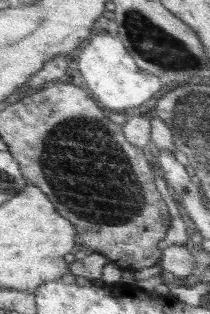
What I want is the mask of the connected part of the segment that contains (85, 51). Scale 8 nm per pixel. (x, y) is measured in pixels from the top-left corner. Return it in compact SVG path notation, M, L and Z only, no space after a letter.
M98 31L88 42L89 44L77 53L77 68L88 84L87 91L95 98L98 106L111 110L137 108L144 103L147 104L147 100L150 100L155 92L159 92L163 82L155 75L139 70L119 37L113 38L105 31Z

